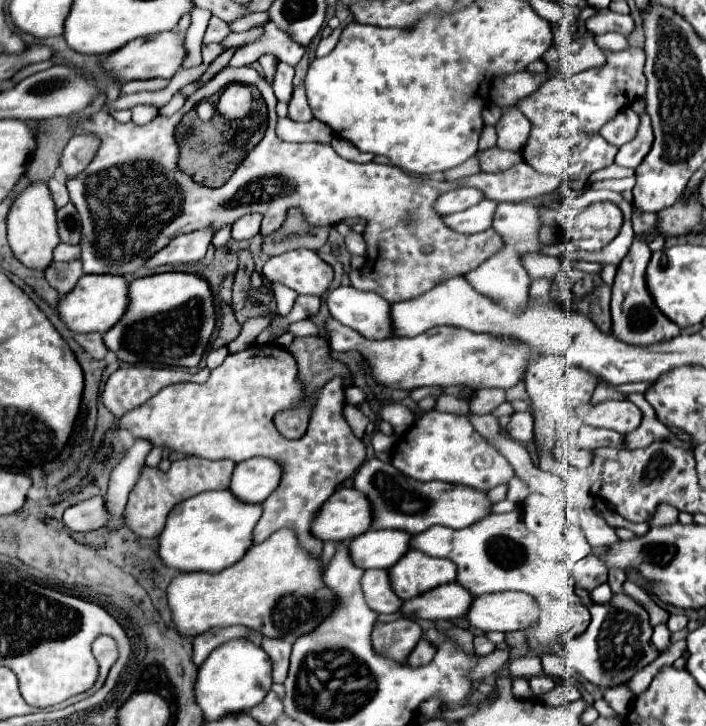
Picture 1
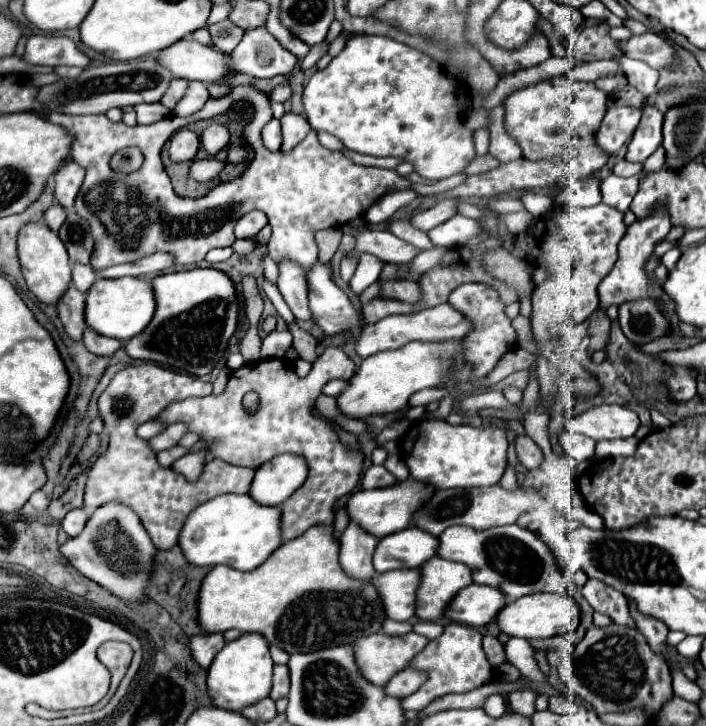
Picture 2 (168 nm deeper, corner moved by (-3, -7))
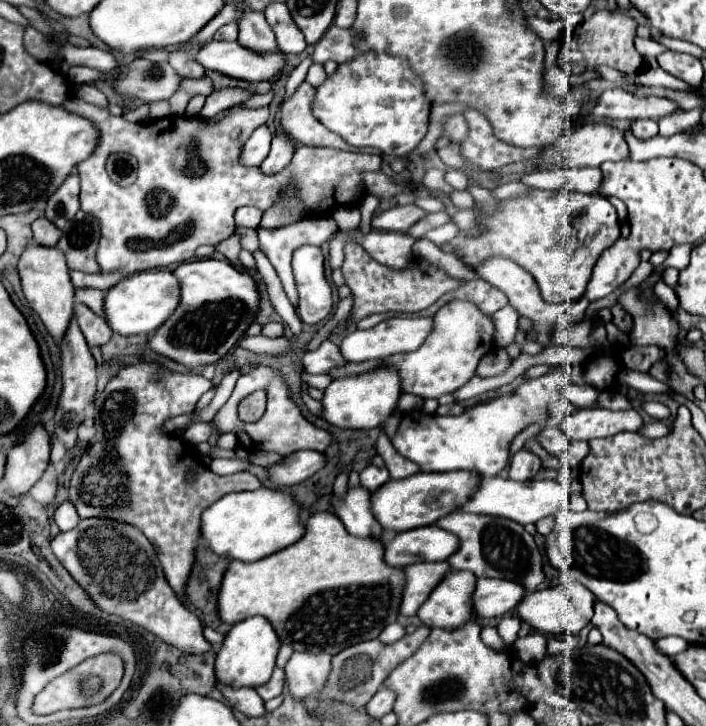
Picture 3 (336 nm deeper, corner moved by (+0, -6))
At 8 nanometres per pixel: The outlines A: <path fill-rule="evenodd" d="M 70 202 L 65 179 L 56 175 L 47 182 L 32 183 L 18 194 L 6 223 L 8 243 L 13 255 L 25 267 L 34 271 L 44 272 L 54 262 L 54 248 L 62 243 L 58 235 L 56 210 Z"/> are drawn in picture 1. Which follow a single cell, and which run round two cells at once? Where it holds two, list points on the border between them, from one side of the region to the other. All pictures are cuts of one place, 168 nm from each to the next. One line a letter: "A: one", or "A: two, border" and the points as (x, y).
A: two, border (46, 182), (46, 187), (56, 209)

